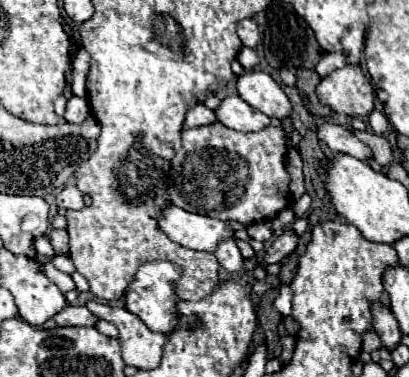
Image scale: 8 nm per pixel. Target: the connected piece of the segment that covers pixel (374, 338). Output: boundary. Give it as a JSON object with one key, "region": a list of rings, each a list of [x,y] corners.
{"region":[[[367,331],[367,333],[363,335],[363,351],[371,353],[371,351],[375,351],[375,349],[381,349],[381,339],[379,339],[377,333]]]}

